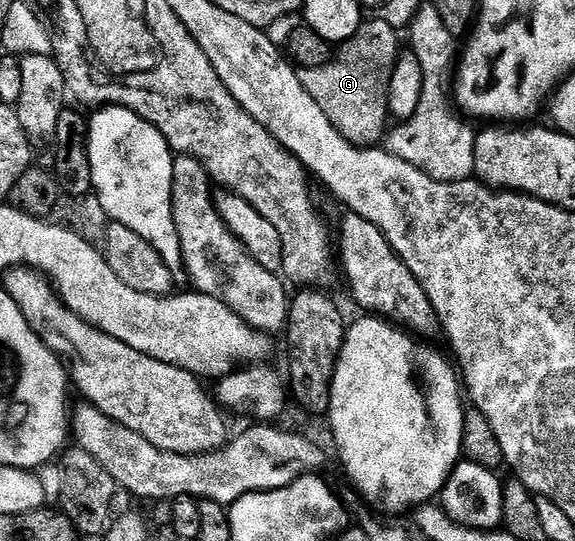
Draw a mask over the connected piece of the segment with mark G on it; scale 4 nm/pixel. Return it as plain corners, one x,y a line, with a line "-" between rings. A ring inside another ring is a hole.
368,20
352,38
339,45
329,63
311,69
310,96
334,130
353,147
375,147
385,137
389,82
399,53
398,38
391,24

